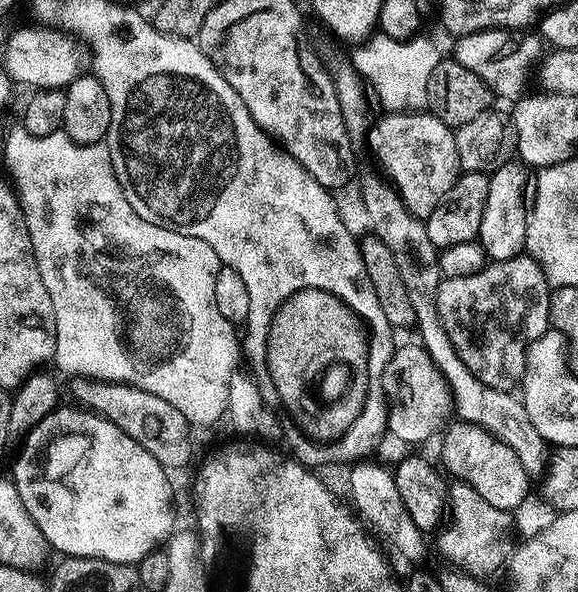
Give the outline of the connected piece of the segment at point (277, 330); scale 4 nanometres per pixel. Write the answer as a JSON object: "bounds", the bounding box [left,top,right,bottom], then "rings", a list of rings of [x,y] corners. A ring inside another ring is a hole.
{"bounds":[266,290,372,428],"rings":[[[298,290],[278,306],[266,333],[266,366],[278,400],[297,400],[296,396],[305,395],[304,386],[313,375],[319,375],[329,365],[346,365],[351,373],[349,386],[342,399],[327,407],[329,410],[325,411],[324,416],[330,421],[338,418],[340,428],[359,418],[372,381],[368,370],[372,363],[369,354],[370,339],[362,318],[354,313],[345,301],[327,290]],[[320,316],[324,316],[324,320]]]}

